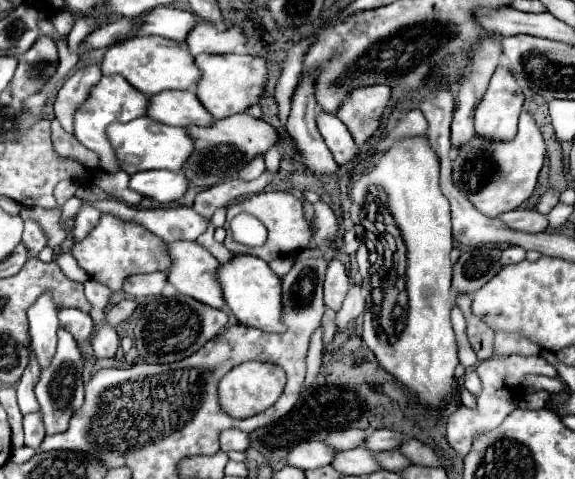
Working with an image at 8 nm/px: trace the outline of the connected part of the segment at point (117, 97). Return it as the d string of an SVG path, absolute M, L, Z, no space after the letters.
M112 75L112 77L102 77L100 83L92 89L92 95L90 99L86 99L86 103L76 111L76 119L74 119L74 135L76 139L96 151L100 155L100 169L106 171L106 173L116 173L120 171L120 161L116 157L116 151L114 147L110 145L108 137L106 137L106 127L110 123L116 123L116 121L132 121L132 119L138 119L138 117L146 117L146 109L148 109L148 95L140 93L138 89L134 89L124 77L120 75Z

